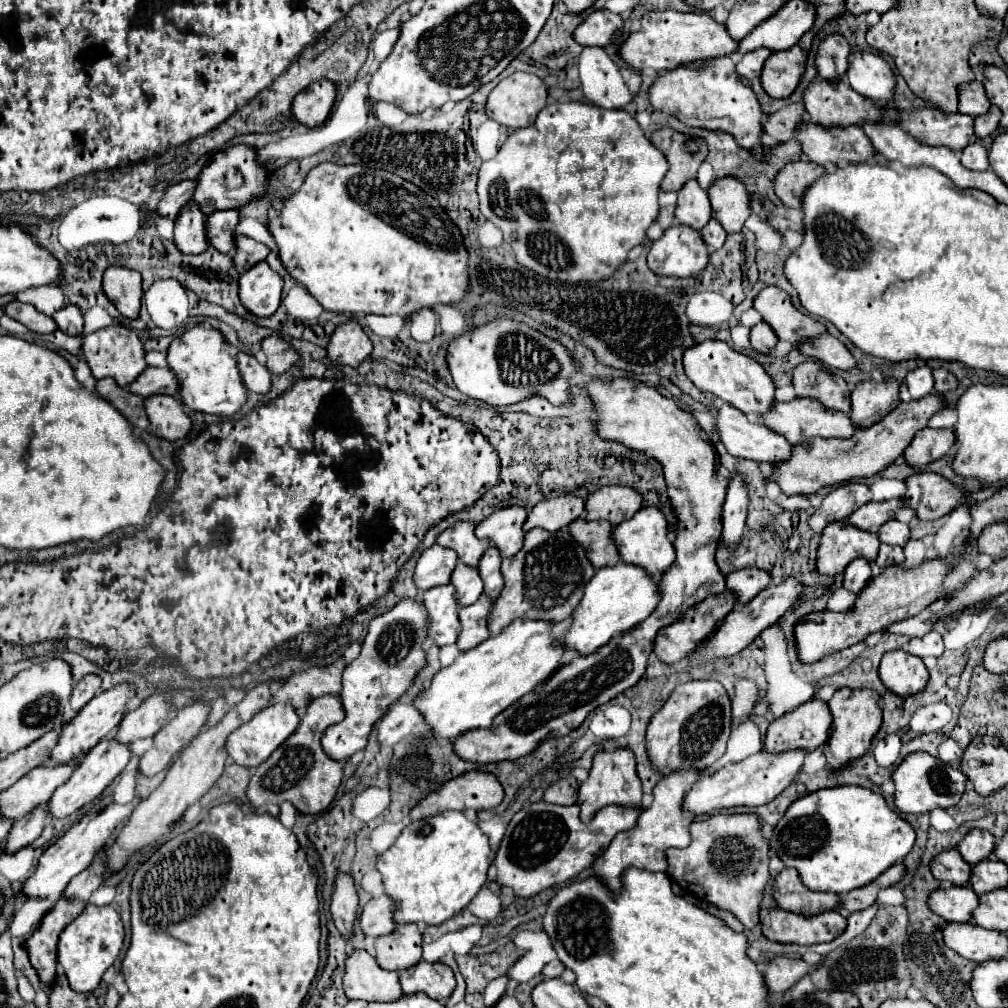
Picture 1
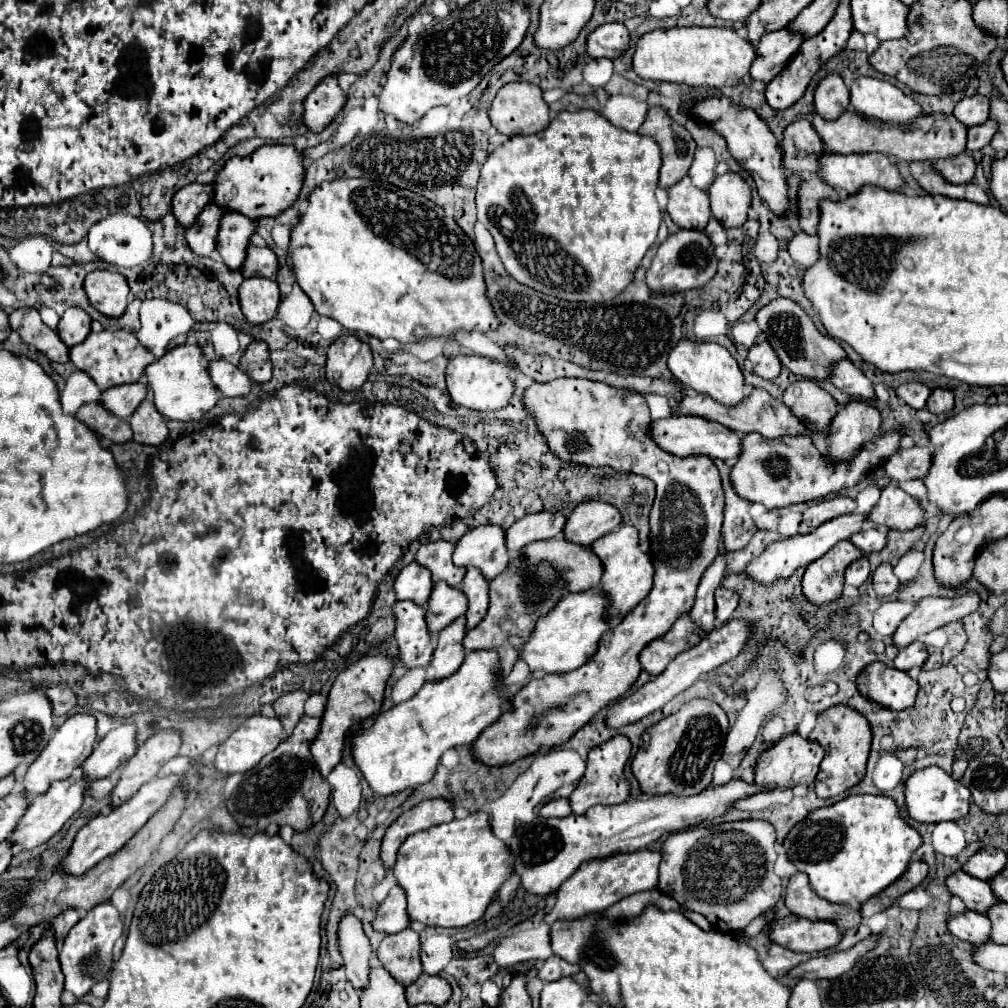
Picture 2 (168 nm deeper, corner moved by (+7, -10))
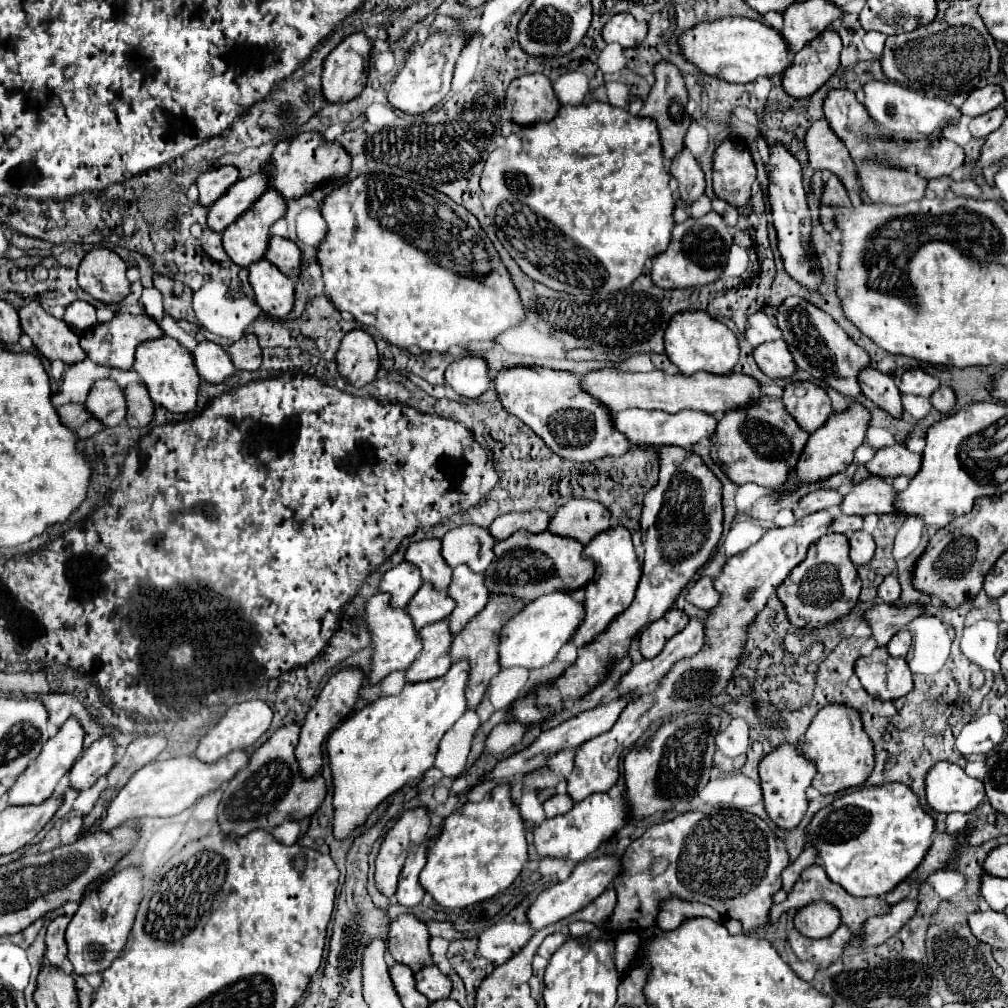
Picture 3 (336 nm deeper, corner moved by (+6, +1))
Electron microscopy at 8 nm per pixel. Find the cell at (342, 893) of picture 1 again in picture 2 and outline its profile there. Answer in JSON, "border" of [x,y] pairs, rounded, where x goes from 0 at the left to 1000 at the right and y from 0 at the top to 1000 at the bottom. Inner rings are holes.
{"border":[[[342,907],[338,911],[336,923],[334,923],[334,937],[342,952],[344,970],[354,982],[358,982],[366,968],[366,950],[370,944],[358,921],[358,915],[350,907]]]}

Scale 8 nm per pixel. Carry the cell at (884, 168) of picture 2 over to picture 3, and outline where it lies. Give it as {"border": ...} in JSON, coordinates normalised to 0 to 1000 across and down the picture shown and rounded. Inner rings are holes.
{"border":[[[857,160],[851,164],[855,186],[863,199],[879,203],[897,203],[917,195],[921,180],[899,168],[883,168],[871,160]]]}

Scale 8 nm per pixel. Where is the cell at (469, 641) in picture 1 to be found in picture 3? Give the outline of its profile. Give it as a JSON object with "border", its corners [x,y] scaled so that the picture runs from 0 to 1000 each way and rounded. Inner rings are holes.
{"border":[[[435,616],[429,620],[423,620],[415,626],[415,632],[419,636],[419,646],[417,652],[403,664],[403,676],[405,678],[419,678],[427,674],[438,672],[448,656],[446,656],[446,624],[442,624],[444,616]]]}

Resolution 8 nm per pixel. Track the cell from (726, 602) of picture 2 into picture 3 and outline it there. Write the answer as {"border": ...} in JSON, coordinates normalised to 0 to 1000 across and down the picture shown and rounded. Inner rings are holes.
{"border":[[[694,572],[681,588],[681,596],[698,604],[698,606],[704,606],[708,598],[712,598],[712,586],[708,584],[706,580],[706,572]]]}

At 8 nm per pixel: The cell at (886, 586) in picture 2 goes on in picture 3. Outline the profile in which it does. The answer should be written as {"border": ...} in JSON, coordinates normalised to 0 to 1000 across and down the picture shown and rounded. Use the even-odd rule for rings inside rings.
{"border":[[[881,570],[871,582],[871,594],[883,600],[893,600],[893,578],[889,572]]]}

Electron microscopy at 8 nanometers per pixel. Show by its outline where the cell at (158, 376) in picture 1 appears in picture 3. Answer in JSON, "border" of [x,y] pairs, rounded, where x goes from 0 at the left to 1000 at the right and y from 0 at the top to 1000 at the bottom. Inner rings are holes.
{"border":[[[97,376],[97,378],[91,382],[89,392],[87,392],[87,396],[85,396],[83,402],[85,402],[87,410],[89,410],[93,416],[97,416],[101,422],[105,422],[105,424],[115,424],[115,422],[121,420],[123,414],[125,414],[125,396],[121,394],[121,386],[119,386],[113,378],[109,378],[109,376]]]}

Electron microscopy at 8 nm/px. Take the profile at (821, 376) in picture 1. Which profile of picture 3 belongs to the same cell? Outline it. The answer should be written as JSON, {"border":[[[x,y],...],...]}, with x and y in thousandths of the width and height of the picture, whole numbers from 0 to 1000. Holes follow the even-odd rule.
{"border":[[[804,378],[784,380],[778,386],[776,398],[780,402],[780,408],[788,414],[788,418],[802,430],[813,426],[825,410],[819,388]]]}

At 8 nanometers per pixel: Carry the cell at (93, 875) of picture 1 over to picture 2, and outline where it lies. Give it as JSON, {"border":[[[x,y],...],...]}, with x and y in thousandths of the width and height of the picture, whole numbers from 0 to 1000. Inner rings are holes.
{"border":[[[68,901],[68,903],[64,903],[63,907],[55,909],[55,911],[51,913],[51,919],[55,921],[57,931],[63,933],[63,931],[66,929],[66,925],[72,921],[72,917],[76,917],[76,913],[78,913],[78,903],[76,903],[76,901]]]}

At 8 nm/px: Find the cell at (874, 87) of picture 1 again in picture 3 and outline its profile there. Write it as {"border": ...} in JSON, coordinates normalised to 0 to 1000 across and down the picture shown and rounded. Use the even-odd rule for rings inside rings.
{"border":[[[863,80],[857,84],[859,94],[859,108],[865,114],[865,118],[871,122],[871,128],[875,132],[889,132],[889,136],[919,136],[925,134],[931,126],[948,124],[954,116],[952,108],[938,102],[937,98],[923,98],[917,94],[911,94],[887,80]],[[911,128],[923,128],[923,132],[911,132]]]}

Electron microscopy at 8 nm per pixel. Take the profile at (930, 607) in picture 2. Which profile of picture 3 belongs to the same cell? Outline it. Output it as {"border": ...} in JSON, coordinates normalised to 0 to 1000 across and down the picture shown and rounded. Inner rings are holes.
{"border":[[[869,598],[861,606],[857,606],[855,616],[859,616],[865,624],[865,634],[869,640],[879,640],[887,628],[897,624],[899,618],[903,618],[907,612],[915,608],[913,600],[879,600],[879,598]]]}

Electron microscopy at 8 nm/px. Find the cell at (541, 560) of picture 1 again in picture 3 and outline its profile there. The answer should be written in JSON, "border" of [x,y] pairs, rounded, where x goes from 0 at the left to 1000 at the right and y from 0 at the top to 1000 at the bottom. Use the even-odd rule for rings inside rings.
{"border":[[[486,592],[484,600],[464,616],[462,624],[458,624],[458,628],[454,628],[454,632],[450,632],[450,638],[446,642],[446,652],[448,656],[456,656],[462,654],[466,660],[466,670],[464,670],[464,678],[462,678],[462,697],[464,703],[472,703],[474,697],[480,691],[480,686],[486,678],[486,674],[496,666],[494,660],[494,624],[510,610],[514,608],[514,604],[518,604],[518,596],[506,596],[506,592]]]}

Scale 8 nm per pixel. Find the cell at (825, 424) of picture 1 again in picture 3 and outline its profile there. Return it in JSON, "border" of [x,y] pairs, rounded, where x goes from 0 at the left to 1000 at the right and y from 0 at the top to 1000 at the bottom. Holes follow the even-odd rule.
{"border":[[[609,364],[591,366],[577,374],[575,378],[577,386],[585,392],[589,392],[605,410],[633,404],[633,406],[655,406],[661,410],[673,410],[677,406],[688,406],[696,410],[718,410],[724,406],[740,404],[744,398],[752,396],[756,392],[752,378],[748,378],[742,372],[706,372],[706,370],[688,370],[688,372],[661,372],[653,366],[645,370],[629,370],[629,368],[617,368]]]}

